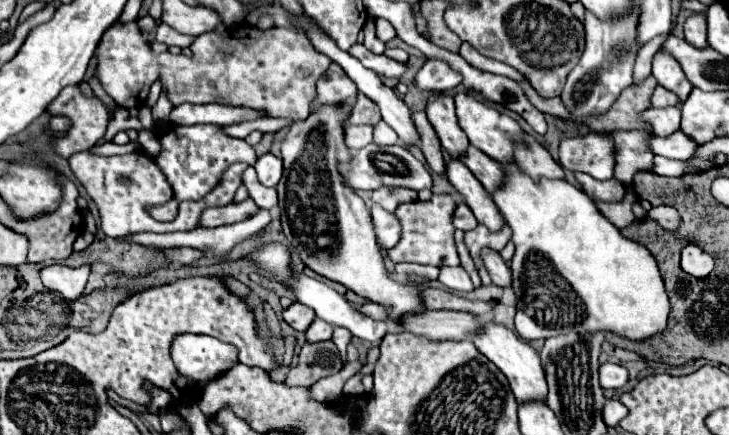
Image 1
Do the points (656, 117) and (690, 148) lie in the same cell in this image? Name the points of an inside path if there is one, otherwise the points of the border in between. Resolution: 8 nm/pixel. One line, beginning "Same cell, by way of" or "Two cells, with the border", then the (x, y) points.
Two cells, with the border (651, 135), (656, 135), (659, 137), (671, 136), (675, 131), (681, 129)

